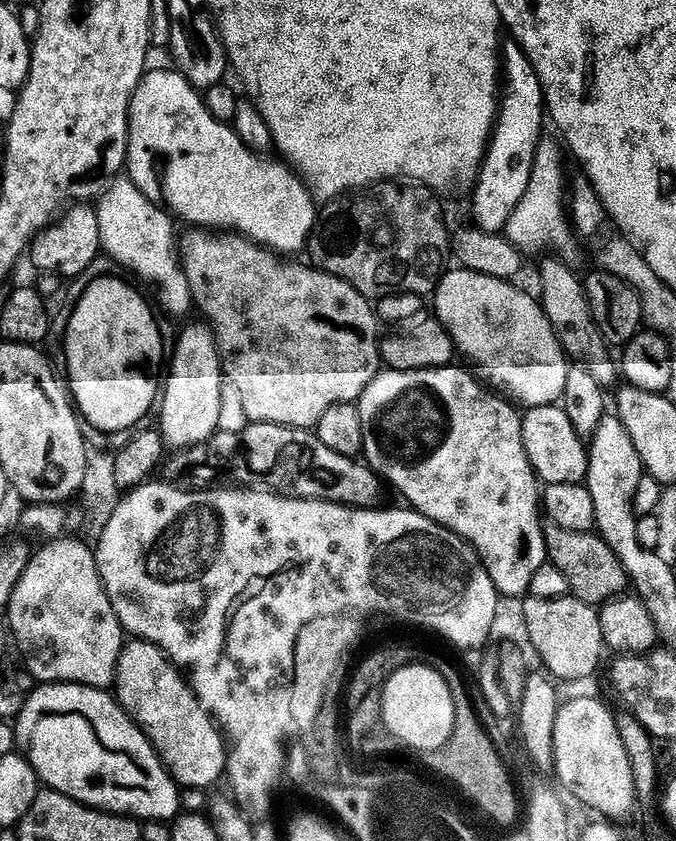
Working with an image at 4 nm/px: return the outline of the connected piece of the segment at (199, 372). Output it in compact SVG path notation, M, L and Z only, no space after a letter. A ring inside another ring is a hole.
M207 323L192 324L180 332L176 353L171 353L162 384L162 399L158 404L158 431L169 449L193 448L206 442L218 430L221 405L222 369L220 351Z

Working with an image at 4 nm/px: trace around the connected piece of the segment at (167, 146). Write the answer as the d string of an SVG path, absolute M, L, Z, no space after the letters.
M145 71L128 108L127 179L133 180L150 202L159 204L177 221L185 220L188 226L200 230L227 230L284 258L295 257L292 256L295 252L303 253L318 215L317 201L303 180L287 163L251 152L231 124L223 124L212 117L206 110L203 95L180 72L152 71Z

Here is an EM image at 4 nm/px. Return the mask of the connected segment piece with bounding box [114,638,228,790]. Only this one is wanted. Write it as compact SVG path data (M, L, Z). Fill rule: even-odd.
M129 639L116 662L114 695L116 701L128 711L129 718L144 729L146 738L152 743L165 768L181 789L208 788L222 780L228 762L226 737L220 731L214 717L198 702L180 669L169 660L161 648L148 640Z

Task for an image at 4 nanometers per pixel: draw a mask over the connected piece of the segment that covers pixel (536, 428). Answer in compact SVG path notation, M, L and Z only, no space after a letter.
M547 404L527 409L523 413L522 438L528 461L545 485L583 484L588 478L588 449L586 441L574 430L563 407Z

